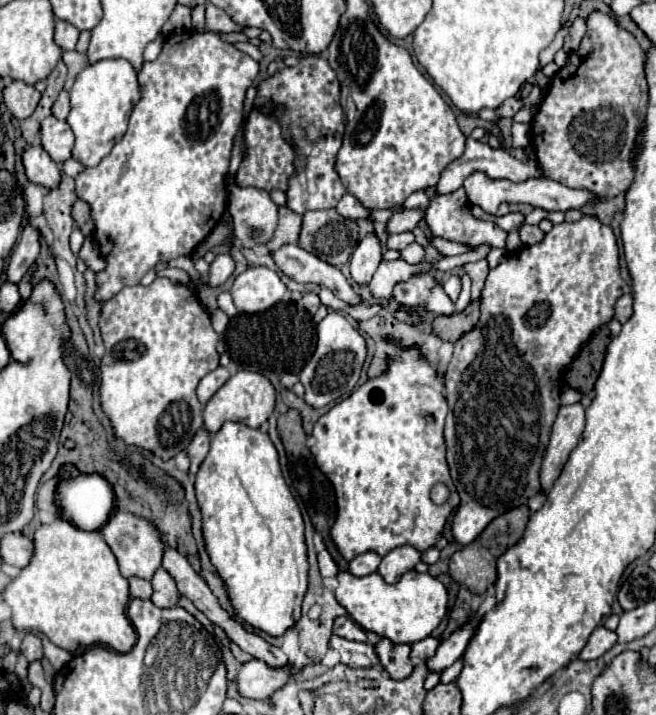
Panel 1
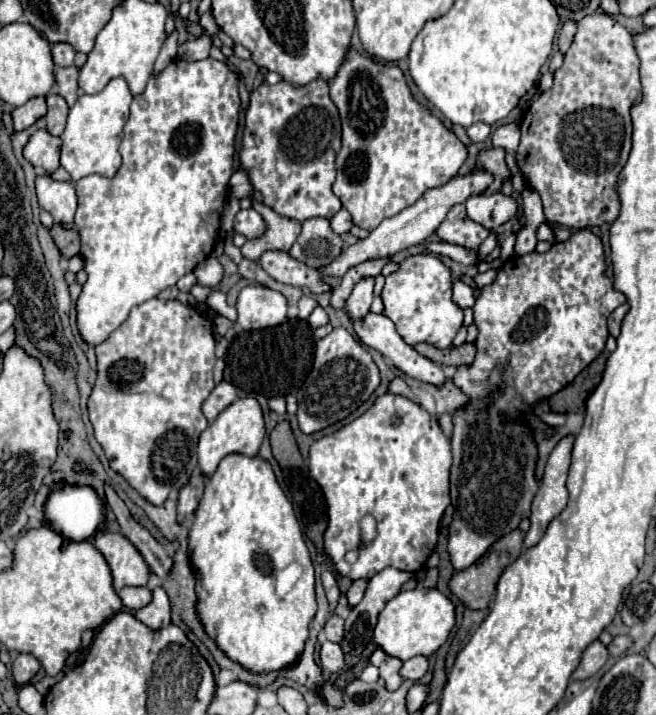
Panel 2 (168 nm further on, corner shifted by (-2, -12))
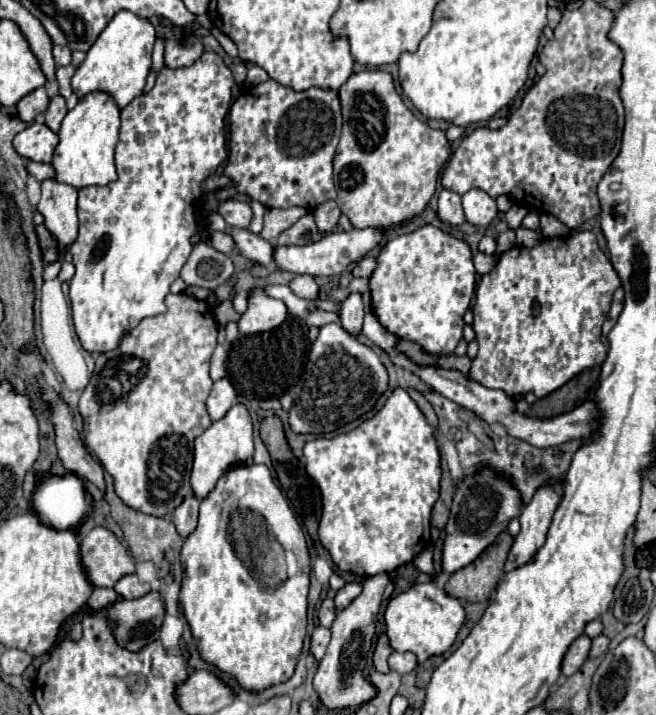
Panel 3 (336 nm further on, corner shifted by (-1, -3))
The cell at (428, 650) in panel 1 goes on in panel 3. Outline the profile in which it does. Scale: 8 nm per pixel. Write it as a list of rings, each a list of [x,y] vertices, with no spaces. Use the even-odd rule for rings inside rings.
[[[393,651],[387,659],[389,667],[401,675],[405,673],[411,673],[415,667],[417,667],[417,659],[413,653],[399,653],[399,651]]]

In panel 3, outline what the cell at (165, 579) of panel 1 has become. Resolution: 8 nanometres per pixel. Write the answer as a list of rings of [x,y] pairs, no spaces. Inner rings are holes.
[[[151,591],[139,599],[115,601],[103,613],[111,623],[117,645],[135,653],[159,639],[165,607],[159,593]]]

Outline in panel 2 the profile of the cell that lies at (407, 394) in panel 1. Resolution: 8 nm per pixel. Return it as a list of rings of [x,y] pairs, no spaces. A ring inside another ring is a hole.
[[[390,392],[378,396],[372,408],[350,424],[316,440],[310,446],[310,476],[322,486],[328,502],[324,550],[334,560],[338,574],[358,580],[372,578],[388,566],[410,572],[424,568],[436,546],[444,510],[450,506],[450,466],[452,448],[442,426],[414,400]],[[366,514],[374,516],[378,522],[378,534],[370,544],[364,544],[360,534],[360,522]],[[350,552],[356,552],[354,562],[346,558]]]

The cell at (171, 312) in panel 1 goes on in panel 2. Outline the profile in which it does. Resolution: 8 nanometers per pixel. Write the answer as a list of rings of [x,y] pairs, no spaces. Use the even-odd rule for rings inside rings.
[[[152,298],[152,300],[148,300],[148,302],[140,304],[140,306],[134,306],[130,310],[130,316],[122,322],[122,326],[116,328],[102,344],[96,346],[96,358],[98,358],[98,378],[96,378],[94,390],[92,390],[90,400],[88,400],[88,414],[90,414],[92,426],[94,426],[94,436],[102,444],[102,448],[106,452],[106,458],[110,460],[112,470],[116,470],[118,474],[122,474],[130,482],[130,486],[136,488],[152,504],[162,504],[166,498],[176,498],[178,492],[180,492],[180,488],[188,482],[188,476],[198,466],[196,446],[198,446],[200,434],[208,426],[208,422],[206,422],[200,406],[208,398],[210,390],[214,388],[212,370],[214,370],[214,364],[216,364],[216,356],[214,356],[212,324],[206,318],[202,318],[194,308],[188,308],[188,306],[180,304],[178,300],[158,300],[158,298]]]

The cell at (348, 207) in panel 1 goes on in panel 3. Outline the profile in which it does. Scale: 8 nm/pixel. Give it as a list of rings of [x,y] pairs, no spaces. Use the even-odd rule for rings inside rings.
[[[335,201],[321,203],[311,213],[313,213],[317,229],[321,233],[331,233],[337,227],[337,221],[339,221],[339,215],[341,215],[341,211],[339,211],[339,207],[337,207]]]

